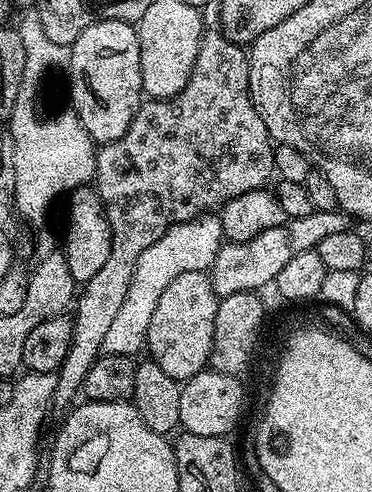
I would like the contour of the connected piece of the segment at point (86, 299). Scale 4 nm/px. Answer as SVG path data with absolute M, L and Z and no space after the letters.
M205 31L204 40L201 42L200 49L198 50L196 65L184 89L177 96L171 96L169 100L145 99L141 103L139 110L134 114L134 118L130 122L126 134L122 134L122 138L118 138L114 142L101 144L97 147L94 187L96 193L100 196L102 206L106 210L106 218L110 222L112 241L110 242L110 254L106 258L106 263L98 269L98 274L94 274L94 278L87 280L79 289L74 301L74 313L76 312L76 316L73 315L71 317L72 345L70 346L70 350L66 352L66 358L62 362L62 366L56 372L56 389L54 390L52 403L57 409L59 407L65 407L64 409L67 409L81 395L84 387L84 379L90 370L90 366L94 366L94 362L102 355L102 338L106 338L106 333L108 333L109 327L114 322L114 317L118 314L118 309L121 308L123 300L126 299L126 290L130 290L130 278L134 278L134 266L138 266L138 258L142 254L142 250L146 250L149 246L154 246L154 242L158 242L158 238L162 238L162 234L166 234L166 230L170 230L175 224L181 224L187 220L197 220L200 216L215 213L217 210L223 208L226 202L238 198L238 194L246 194L250 190L258 190L259 188L265 187L269 183L267 180L270 179L269 181L271 181L273 176L274 141L272 135L266 130L266 122L262 122L262 118L254 106L252 95L248 89L248 52L241 45L229 40L223 31Z

